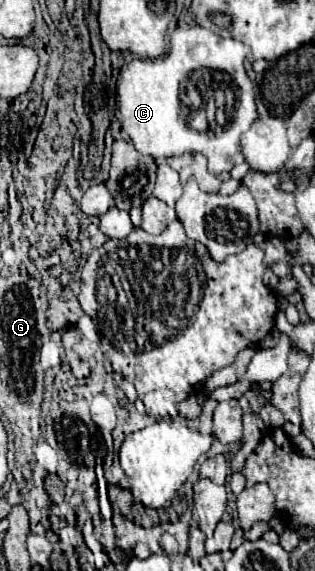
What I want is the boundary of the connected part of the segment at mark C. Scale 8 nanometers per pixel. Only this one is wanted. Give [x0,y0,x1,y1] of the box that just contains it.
[118,25,258,175]

